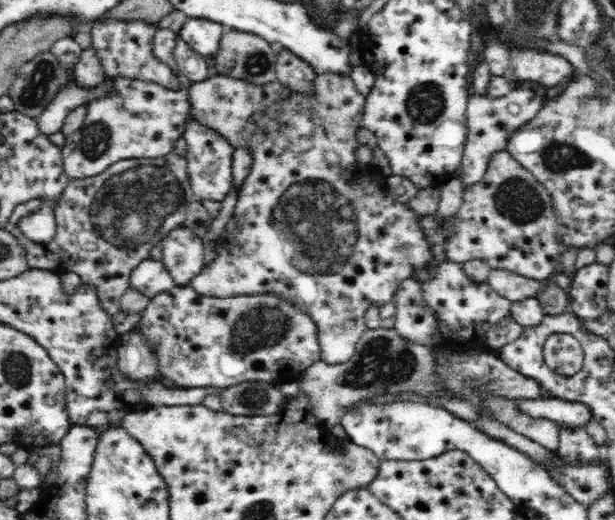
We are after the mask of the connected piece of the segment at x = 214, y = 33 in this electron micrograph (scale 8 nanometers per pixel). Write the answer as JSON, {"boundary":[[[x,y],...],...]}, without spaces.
{"boundary":[[[189,18],[178,36],[197,53],[210,58],[219,51],[221,39],[226,31],[220,23],[208,19]]]}

